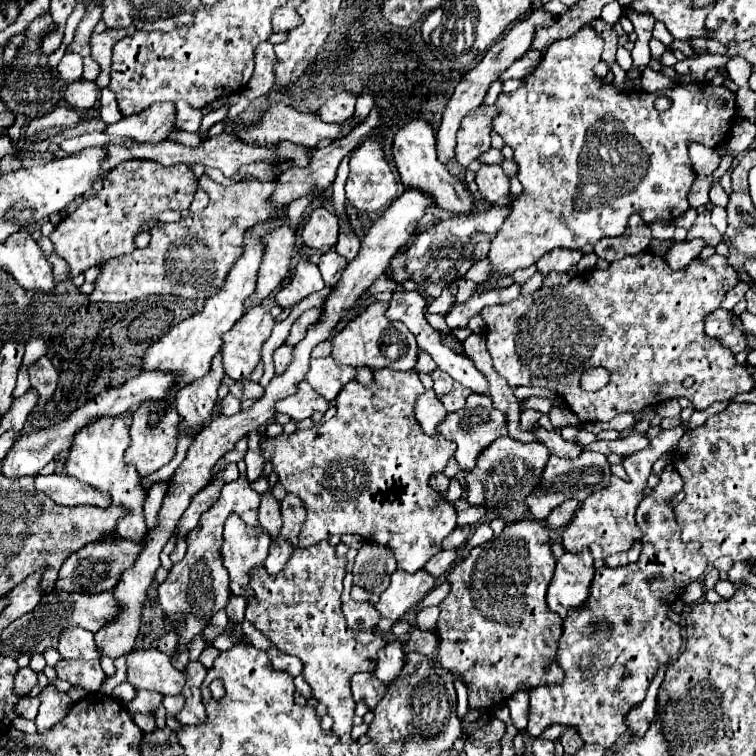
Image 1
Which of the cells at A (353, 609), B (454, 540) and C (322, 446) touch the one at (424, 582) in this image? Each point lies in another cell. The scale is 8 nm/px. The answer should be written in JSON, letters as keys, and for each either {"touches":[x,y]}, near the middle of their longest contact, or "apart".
{"A":{"touches":[377,611]},"B":"apart","C":{"touches":[408,571]}}

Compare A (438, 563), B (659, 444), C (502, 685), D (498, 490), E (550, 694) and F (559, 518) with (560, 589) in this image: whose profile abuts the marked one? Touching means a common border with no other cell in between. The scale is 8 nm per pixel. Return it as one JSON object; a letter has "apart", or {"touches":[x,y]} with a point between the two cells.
{"A":"apart","B":{"touches":[580,551]},"C":{"touches":[546,593]},"D":"apart","E":{"touches":[585,600]},"F":"apart"}

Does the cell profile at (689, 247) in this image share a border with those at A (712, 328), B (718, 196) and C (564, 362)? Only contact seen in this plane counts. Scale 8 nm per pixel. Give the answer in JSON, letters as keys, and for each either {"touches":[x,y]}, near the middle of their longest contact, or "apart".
{"A":"apart","B":"apart","C":{"touches":[677,269]}}

